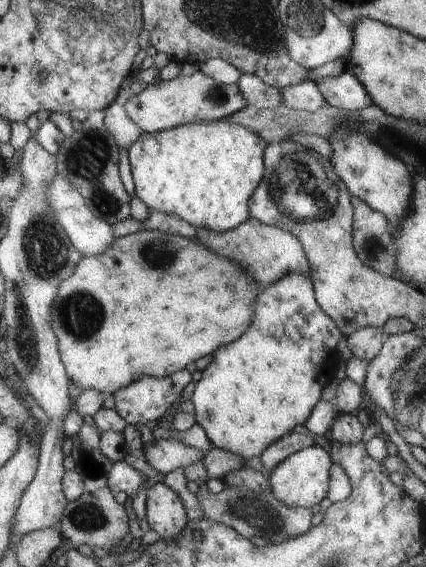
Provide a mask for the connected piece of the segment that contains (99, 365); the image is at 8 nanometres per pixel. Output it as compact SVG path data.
M141 229L141 231L118 237L114 240L114 243L107 247L107 251L103 251L101 255L95 255L95 257L82 256L82 260L75 267L73 275L59 285L59 291L57 291L55 301L51 305L51 315L49 315L51 321L49 323L51 323L51 329L53 329L53 333L58 339L59 355L63 365L66 367L66 374L70 381L83 390L95 389L95 391L109 396L113 395L117 389L127 387L129 383L133 383L133 381L137 381L137 379L141 379L145 375L149 375L149 377L171 375L187 367L191 361L196 362L205 355L212 355L213 351L218 347L235 341L239 335L243 335L243 332L251 323L253 317L251 306L261 291L259 287L233 261L229 261L223 255L213 253L197 238L193 241L193 239L185 239L181 235L169 235L165 231Z

